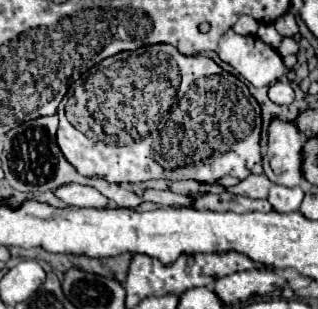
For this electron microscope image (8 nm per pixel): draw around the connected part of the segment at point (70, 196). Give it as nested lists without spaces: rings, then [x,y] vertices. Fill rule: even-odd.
[[[65,184],[55,190],[55,194],[67,202],[69,206],[79,206],[79,208],[107,208],[111,202],[97,192],[91,186],[81,186],[81,184]]]

